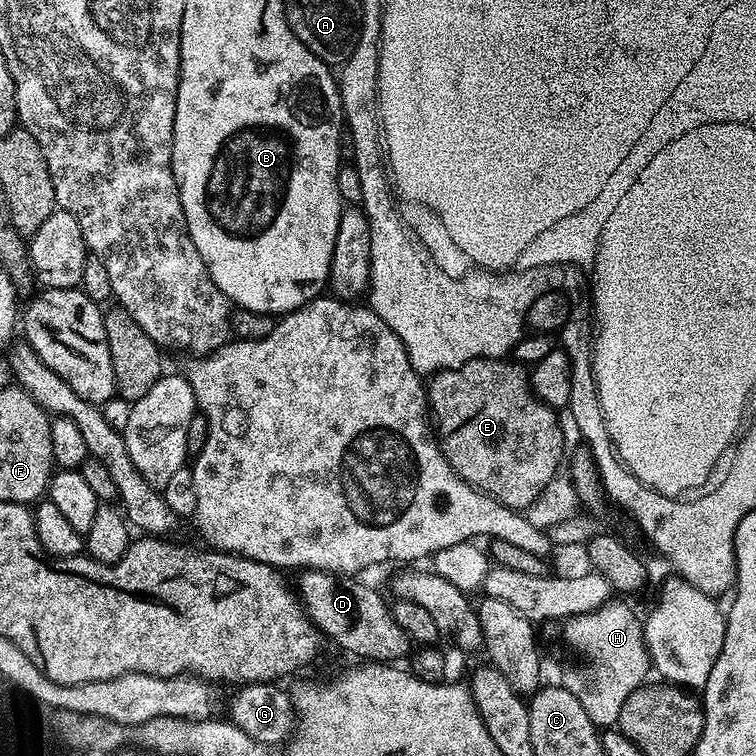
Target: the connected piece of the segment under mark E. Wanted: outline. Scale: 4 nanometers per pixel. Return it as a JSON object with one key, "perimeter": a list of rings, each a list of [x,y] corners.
{"perimeter":[[[501,358],[498,360],[471,360],[457,368],[442,368],[439,372],[431,373],[429,382],[426,384],[426,408],[430,413],[431,423],[434,425],[434,439],[440,445],[440,452],[446,458],[446,462],[457,476],[461,476],[466,484],[478,492],[483,492],[486,496],[492,496],[499,504],[505,504],[506,507],[513,510],[527,510],[532,503],[542,494],[543,488],[556,477],[561,471],[560,459],[566,456],[566,449],[563,444],[563,436],[559,430],[557,413],[547,405],[541,403],[529,384],[529,373],[520,369],[518,365],[511,364],[511,359]]]}

